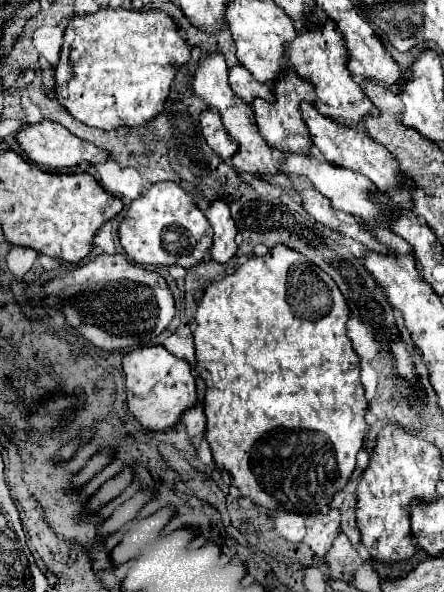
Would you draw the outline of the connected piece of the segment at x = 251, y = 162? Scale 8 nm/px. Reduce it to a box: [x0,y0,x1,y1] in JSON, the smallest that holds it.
[191,53,277,177]

